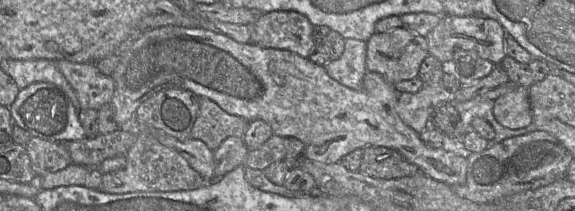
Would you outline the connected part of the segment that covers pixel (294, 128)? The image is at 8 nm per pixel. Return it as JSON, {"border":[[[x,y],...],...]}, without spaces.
{"border":[[[167,25],[144,31],[137,39],[135,39],[131,46],[126,51],[121,53],[119,62],[111,76],[115,81],[115,91],[111,101],[115,108],[115,120],[119,128],[124,131],[137,129],[135,116],[136,110],[141,103],[163,89],[182,88],[195,93],[200,98],[209,98],[228,114],[242,117],[249,122],[253,120],[262,120],[268,123],[272,128],[273,134],[277,136],[281,136],[283,138],[296,138],[300,140],[305,146],[306,159],[312,161],[324,164],[333,164],[340,162],[344,156],[358,148],[364,149],[368,146],[381,146],[398,151],[408,162],[416,165],[419,168],[419,171],[436,181],[443,182],[449,186],[461,185],[466,181],[467,157],[447,151],[443,147],[431,148],[427,146],[420,139],[419,134],[407,126],[397,114],[396,103],[398,99],[398,93],[395,90],[394,85],[388,83],[380,74],[376,72],[366,71],[363,78],[363,87],[360,90],[352,90],[331,78],[324,69],[324,66],[317,65],[311,62],[308,58],[303,58],[291,51],[263,48],[252,43],[239,43],[226,35],[205,29],[203,27],[182,27],[176,25]]]}

